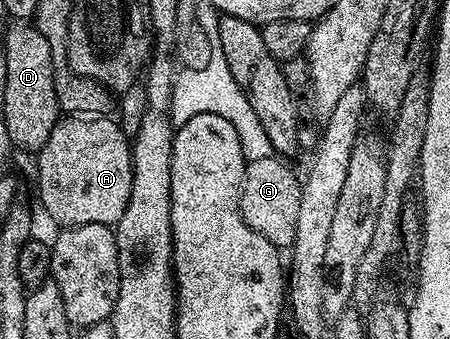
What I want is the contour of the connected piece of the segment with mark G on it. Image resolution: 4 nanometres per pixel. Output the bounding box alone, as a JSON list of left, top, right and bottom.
[240,157,302,249]

